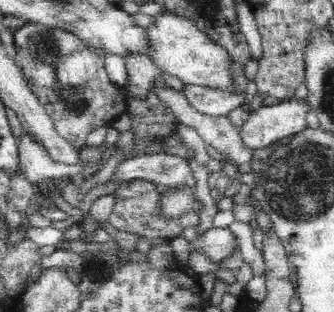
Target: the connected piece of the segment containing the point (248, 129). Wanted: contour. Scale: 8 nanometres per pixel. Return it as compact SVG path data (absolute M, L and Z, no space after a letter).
M286 99L271 106L260 106L239 127L242 144L254 151L307 127L306 115L312 113L307 99Z

